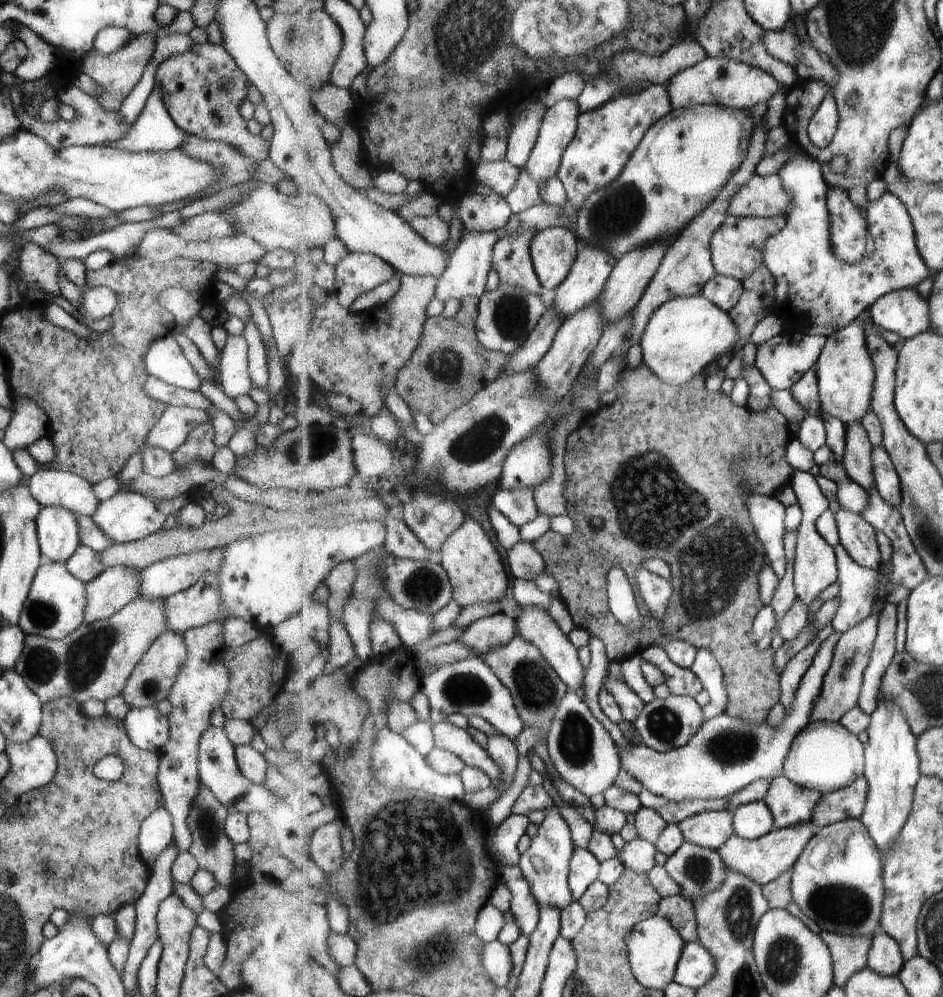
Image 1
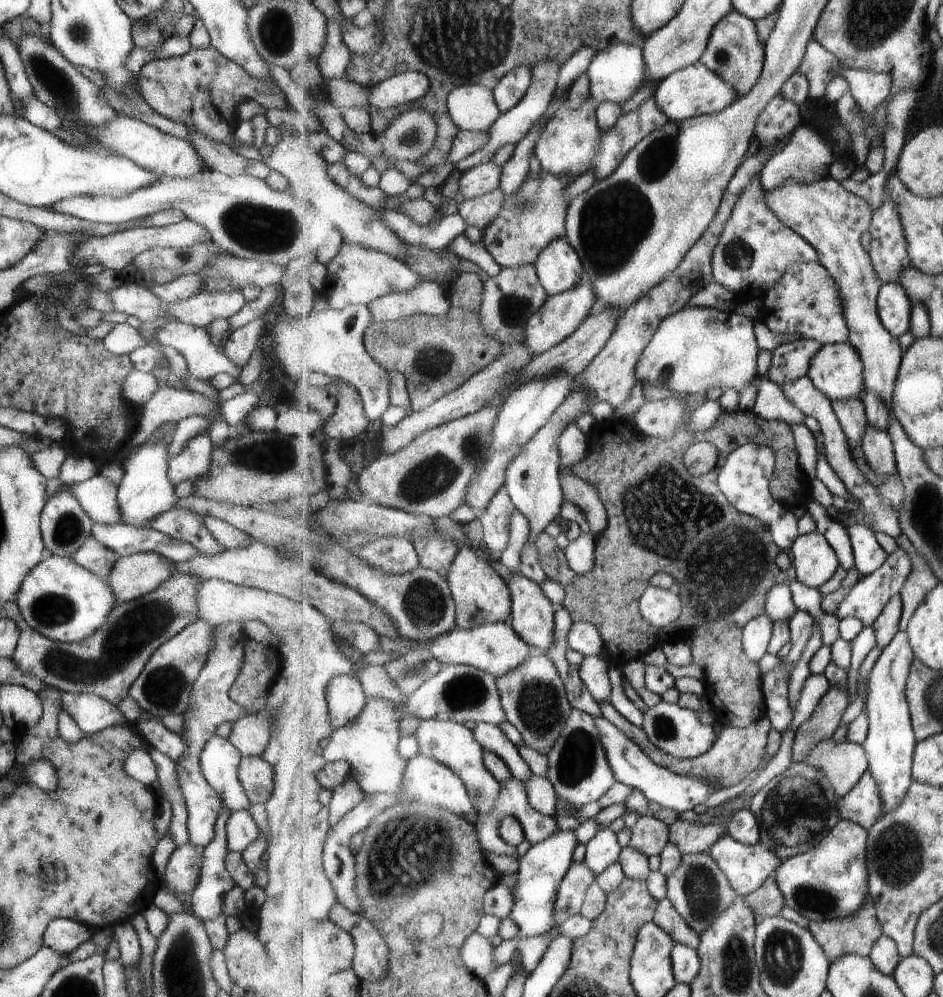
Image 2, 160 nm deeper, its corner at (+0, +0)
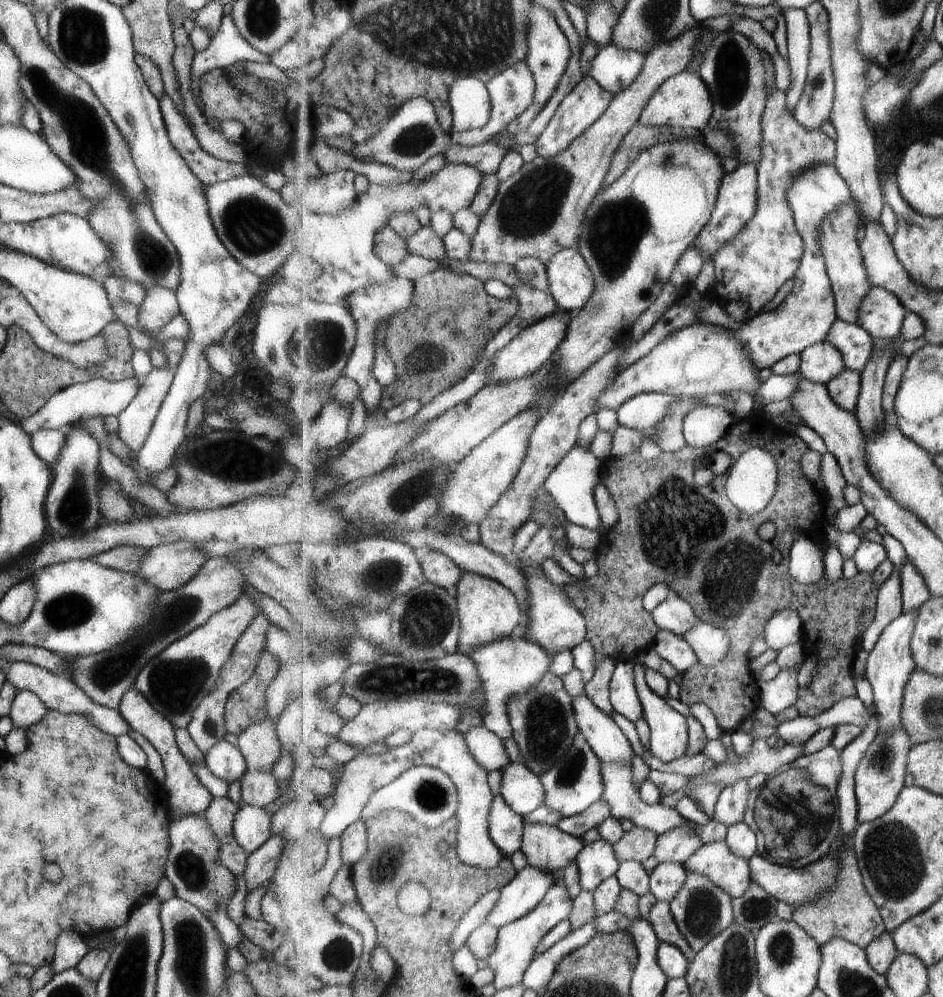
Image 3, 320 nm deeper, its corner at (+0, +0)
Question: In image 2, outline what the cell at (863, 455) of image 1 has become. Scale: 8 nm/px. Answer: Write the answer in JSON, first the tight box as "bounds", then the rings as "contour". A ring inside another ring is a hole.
{"bounds":[832,397,869,447],"contour":[[[859,397],[836,400],[832,401],[832,407],[844,428],[849,444],[853,447],[861,447],[869,424],[863,401]]]}

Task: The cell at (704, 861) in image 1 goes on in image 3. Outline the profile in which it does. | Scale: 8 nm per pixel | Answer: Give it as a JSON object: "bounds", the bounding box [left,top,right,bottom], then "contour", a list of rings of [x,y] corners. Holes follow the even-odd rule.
{"bounds":[670,873,734,952],"contour":[[[689,873],[681,892],[670,902],[673,916],[690,947],[701,952],[716,936],[734,923],[734,899],[709,878],[698,873]]]}

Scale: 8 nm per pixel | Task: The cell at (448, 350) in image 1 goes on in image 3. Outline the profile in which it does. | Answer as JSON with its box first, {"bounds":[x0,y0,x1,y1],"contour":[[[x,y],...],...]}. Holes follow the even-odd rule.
{"bounds":[383,267,520,410],"contour":[[[443,267],[436,268],[436,270],[427,273],[424,277],[419,277],[414,281],[415,283],[415,294],[410,307],[407,307],[404,311],[396,312],[389,320],[390,329],[386,334],[386,349],[389,352],[392,362],[396,368],[396,374],[398,375],[397,380],[391,385],[391,394],[393,398],[389,400],[383,400],[383,408],[385,410],[393,410],[397,408],[399,404],[405,402],[405,396],[407,400],[409,398],[415,398],[421,404],[421,406],[429,404],[432,400],[436,399],[436,396],[439,396],[443,391],[450,389],[453,385],[460,383],[466,376],[473,370],[472,364],[476,361],[478,354],[485,348],[487,348],[488,342],[498,333],[501,332],[502,328],[505,328],[506,324],[509,324],[510,320],[514,319],[514,316],[520,311],[520,301],[516,299],[513,295],[508,299],[497,299],[493,296],[490,296],[485,292],[485,286],[483,282],[477,277],[465,274],[454,273],[449,269]]]}

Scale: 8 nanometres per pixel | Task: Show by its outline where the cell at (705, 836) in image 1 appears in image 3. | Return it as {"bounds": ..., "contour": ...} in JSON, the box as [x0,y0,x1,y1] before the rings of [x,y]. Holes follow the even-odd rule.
{"bounds":[653,827,703,865],"contour":[[[686,827],[669,831],[658,837],[653,857],[658,858],[660,864],[679,863],[683,865],[703,845],[698,835]]]}

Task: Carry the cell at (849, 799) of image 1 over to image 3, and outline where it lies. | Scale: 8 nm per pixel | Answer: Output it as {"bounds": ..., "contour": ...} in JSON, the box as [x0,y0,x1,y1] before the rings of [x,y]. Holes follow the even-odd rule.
{"bounds":[856,727,912,823],"contour":[[[904,727],[881,729],[877,733],[876,739],[861,761],[861,769],[856,774],[856,797],[860,823],[873,822],[893,808],[900,792],[905,787],[905,776],[908,774],[908,754],[912,746],[912,738]]]}

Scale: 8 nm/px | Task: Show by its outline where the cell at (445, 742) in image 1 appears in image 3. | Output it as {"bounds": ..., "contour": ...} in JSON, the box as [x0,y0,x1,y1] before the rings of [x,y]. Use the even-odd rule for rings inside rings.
{"bounds":[312,728,509,868],"contour":[[[426,728],[413,733],[409,744],[389,749],[374,755],[358,755],[343,765],[343,772],[336,784],[335,792],[329,803],[317,810],[312,816],[313,822],[321,829],[323,836],[335,850],[343,833],[362,818],[362,812],[375,792],[395,782],[403,773],[414,766],[425,765],[445,771],[455,783],[460,798],[456,814],[458,828],[458,856],[465,864],[485,868],[495,868],[505,859],[509,859],[491,840],[488,831],[489,813],[493,804],[493,792],[489,788],[489,776],[483,767],[477,764],[467,746],[463,733],[440,731]]]}

